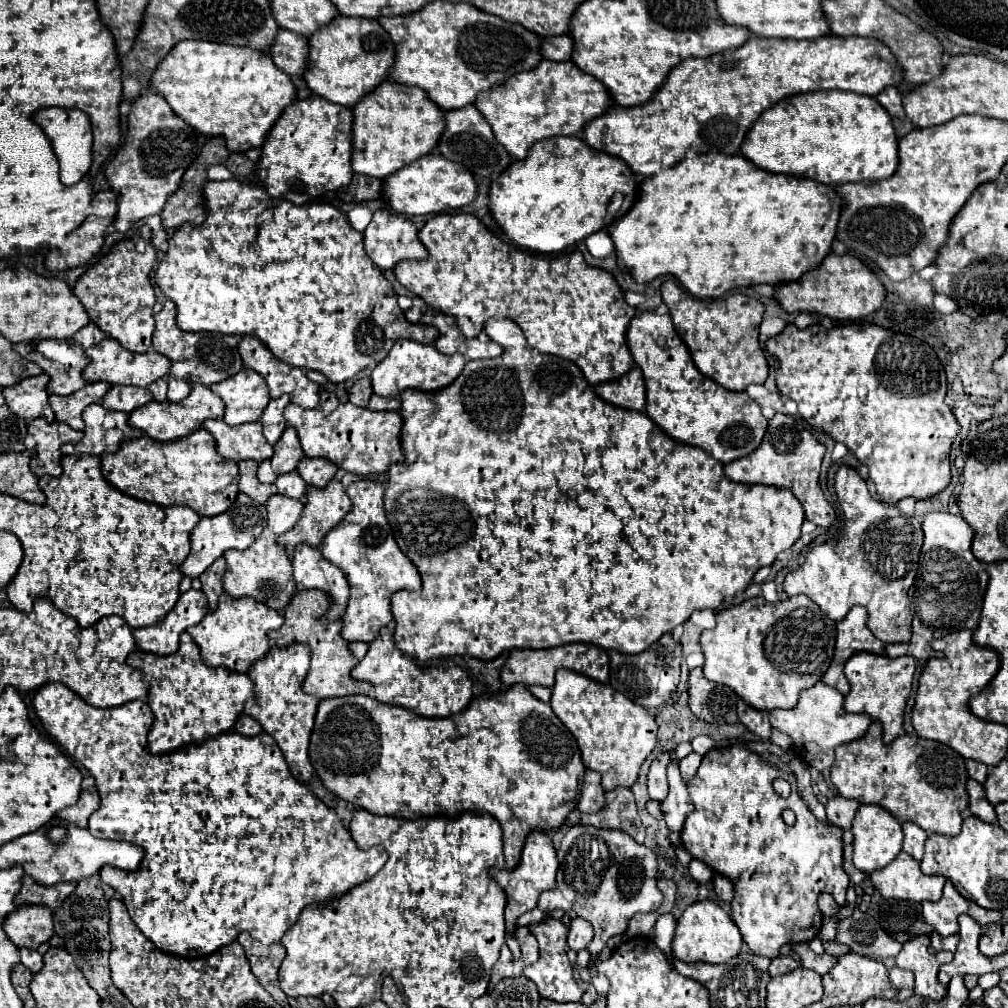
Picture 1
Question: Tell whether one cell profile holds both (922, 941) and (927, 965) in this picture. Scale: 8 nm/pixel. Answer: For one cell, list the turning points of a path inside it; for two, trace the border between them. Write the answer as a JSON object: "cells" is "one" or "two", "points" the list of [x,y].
{"cells":"one","points":[[915,949],[922,961]]}

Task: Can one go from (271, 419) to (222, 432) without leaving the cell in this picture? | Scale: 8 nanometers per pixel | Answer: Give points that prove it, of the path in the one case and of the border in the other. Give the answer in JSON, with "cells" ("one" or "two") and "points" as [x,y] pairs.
{"cells":"two","points":[[259,421],[262,424],[263,434],[266,438],[266,441],[268,441],[268,443],[270,443],[270,445],[273,446]]}

